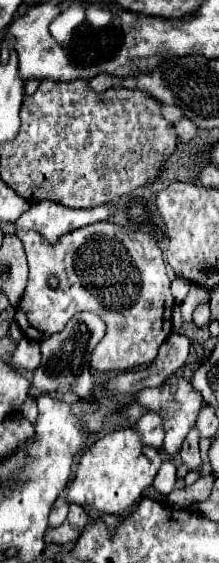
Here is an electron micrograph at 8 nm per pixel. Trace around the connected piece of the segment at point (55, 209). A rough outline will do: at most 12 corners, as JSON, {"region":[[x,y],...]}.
{"region":[[46,200],[18,218],[16,228],[56,242],[70,230],[110,220],[112,204],[72,210]]}

